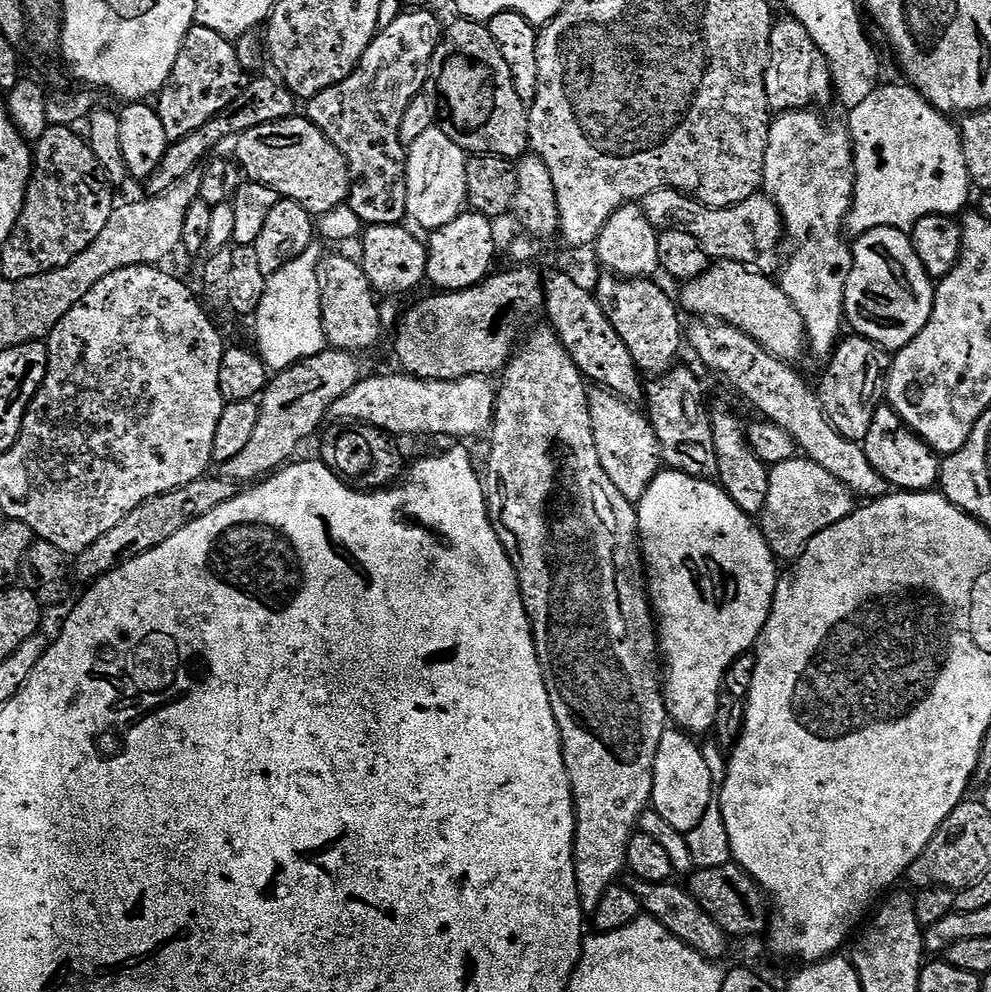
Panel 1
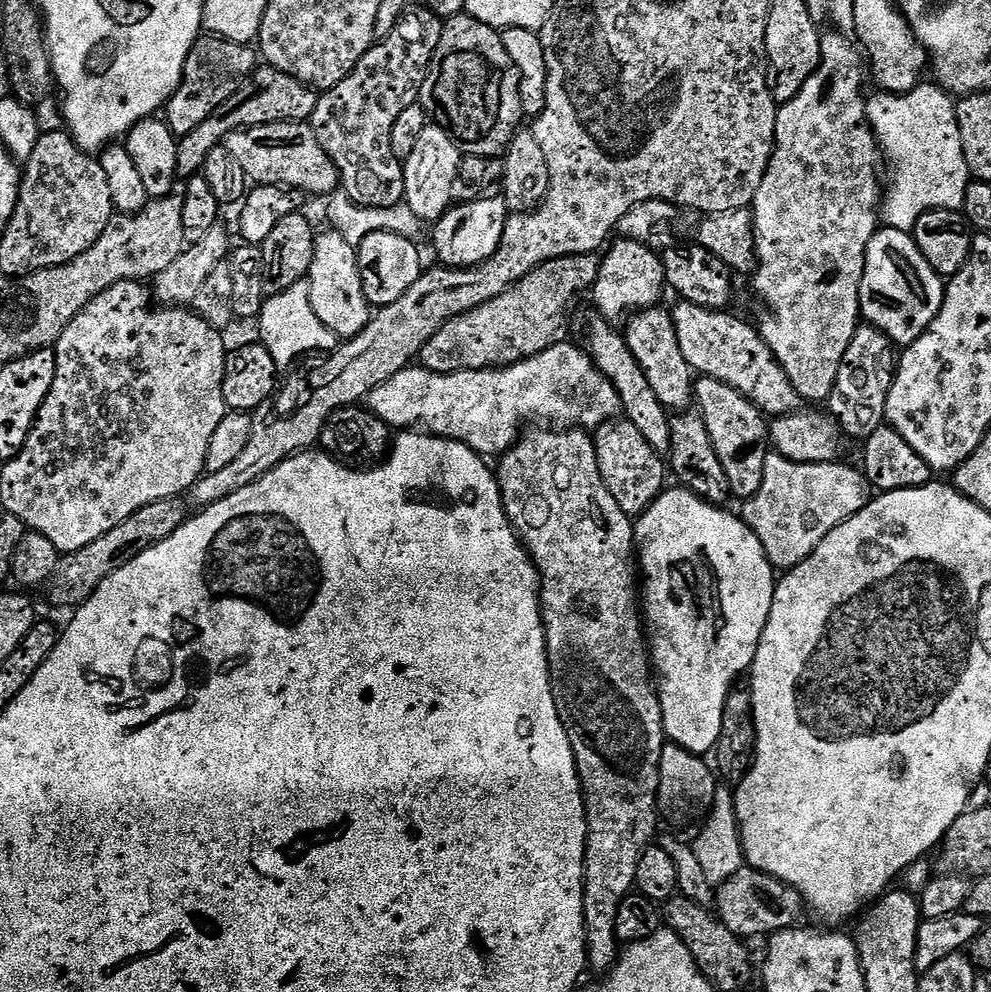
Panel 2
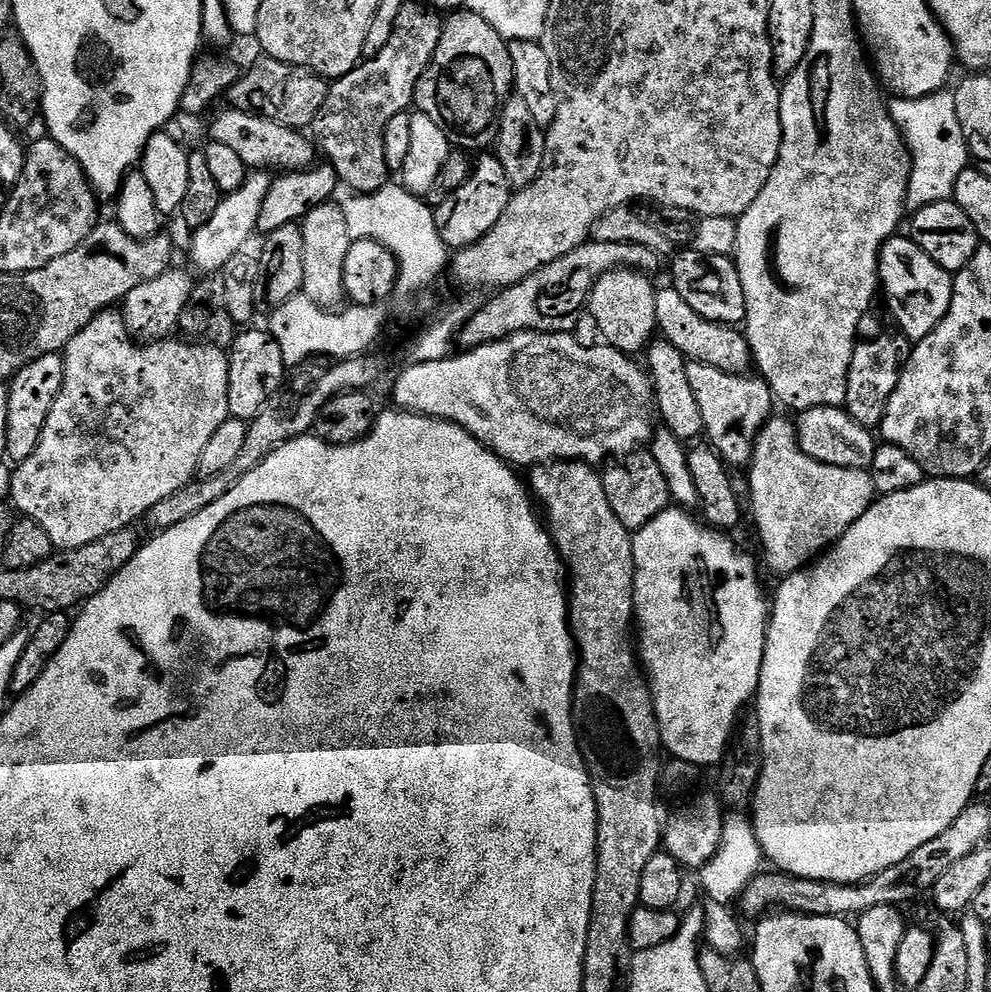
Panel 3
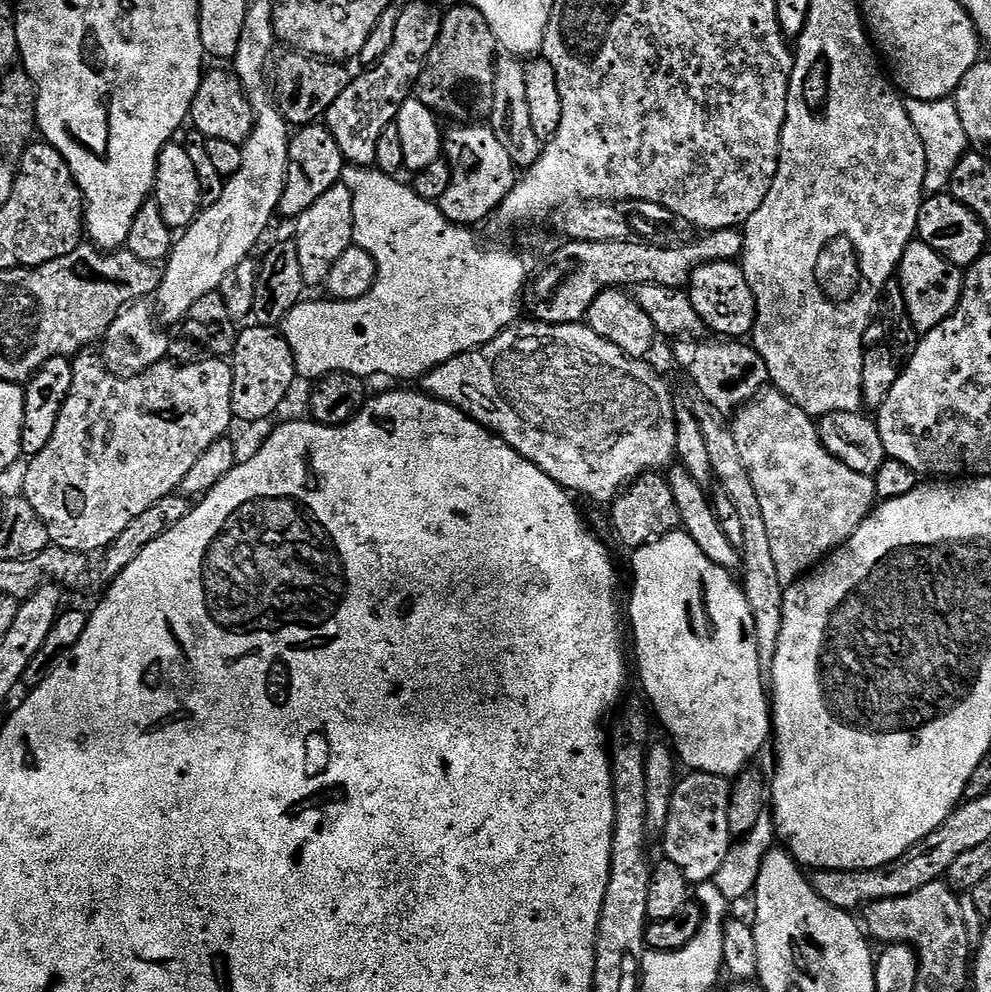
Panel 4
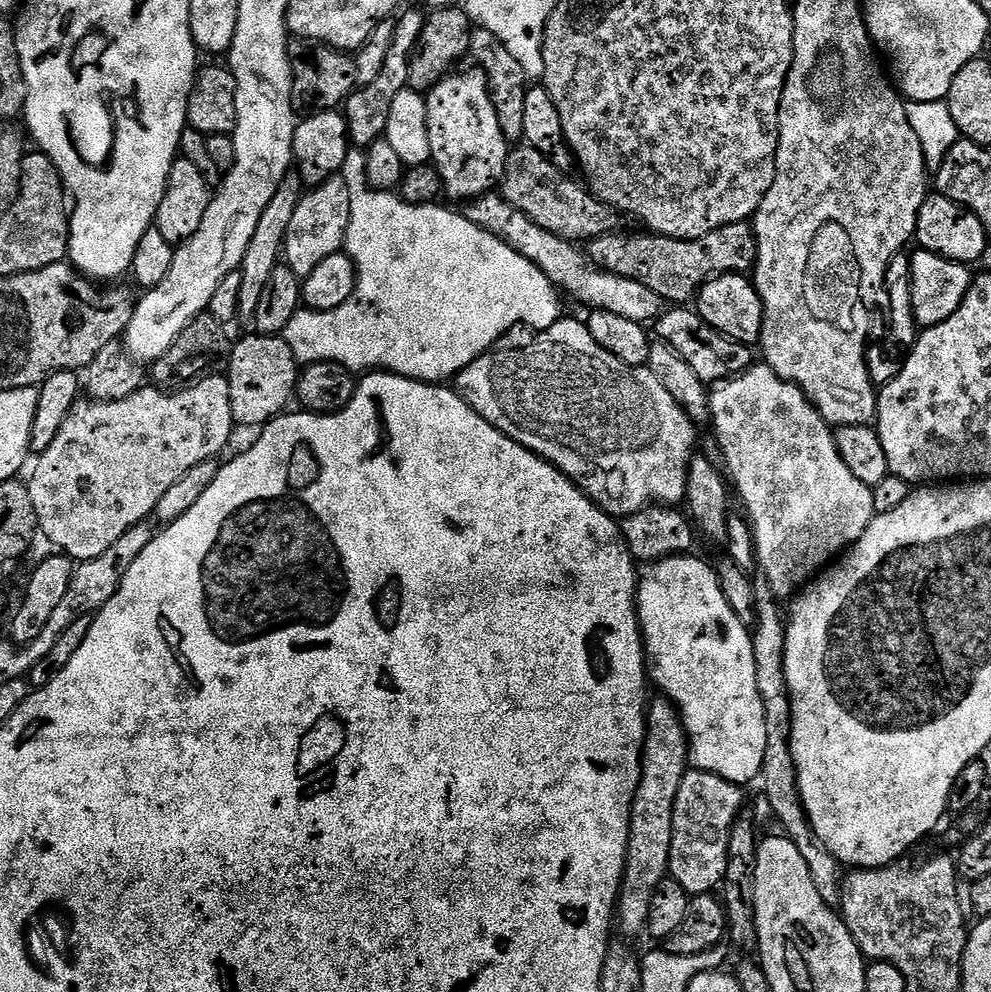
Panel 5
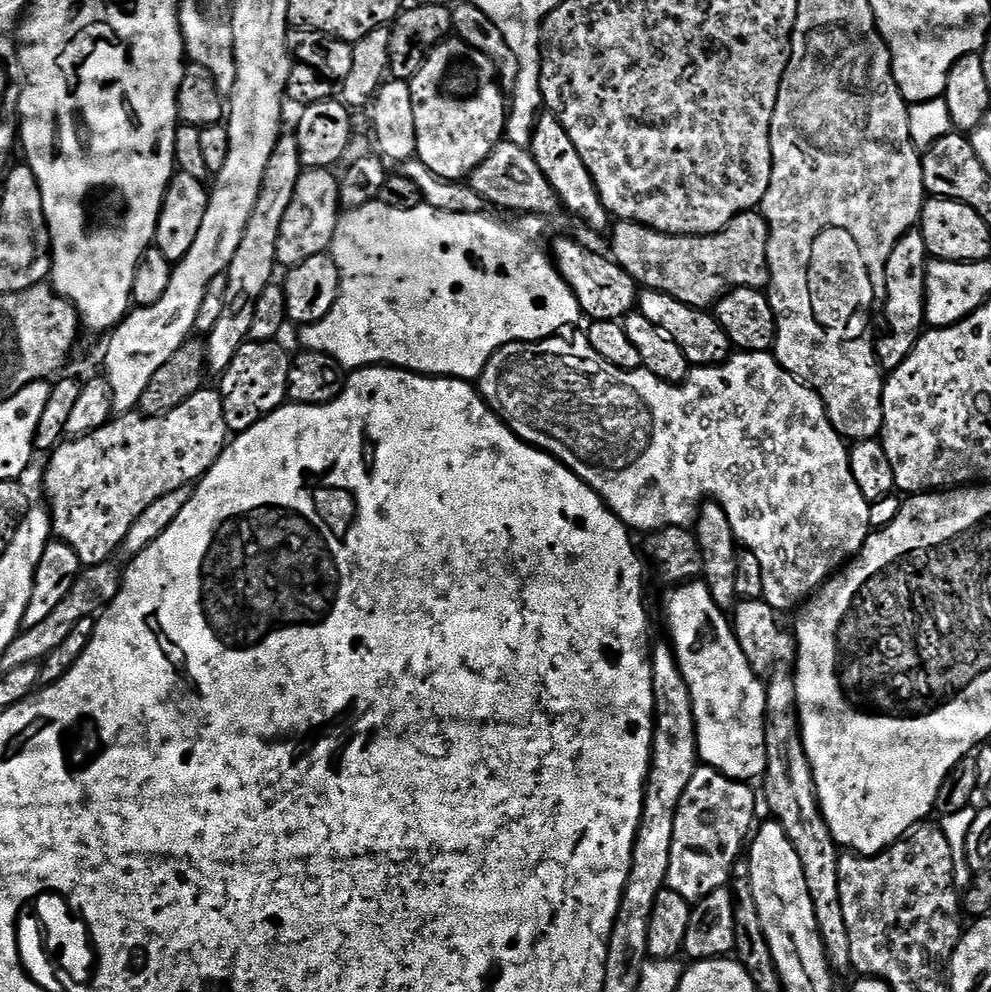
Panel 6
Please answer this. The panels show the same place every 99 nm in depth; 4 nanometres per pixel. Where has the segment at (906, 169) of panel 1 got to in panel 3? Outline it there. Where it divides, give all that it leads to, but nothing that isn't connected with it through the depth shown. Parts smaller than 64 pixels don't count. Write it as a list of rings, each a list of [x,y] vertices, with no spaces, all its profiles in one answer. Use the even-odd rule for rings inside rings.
[[[939,90],[920,99],[896,98],[889,103],[892,120],[899,125],[911,152],[912,172],[906,203],[912,210],[949,199],[955,191],[958,174],[964,172],[970,162],[961,123],[958,122],[956,97],[951,91],[946,91]]]

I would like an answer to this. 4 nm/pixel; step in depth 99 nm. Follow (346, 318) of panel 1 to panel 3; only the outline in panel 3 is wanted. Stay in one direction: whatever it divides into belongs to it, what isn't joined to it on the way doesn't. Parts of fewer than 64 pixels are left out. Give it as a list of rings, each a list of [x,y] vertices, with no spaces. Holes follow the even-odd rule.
[[[329,202],[321,204],[315,208],[309,216],[304,217],[302,221],[302,231],[304,234],[304,287],[303,295],[307,296],[309,301],[317,308],[332,310],[337,307],[339,300],[345,299],[344,294],[344,263],[346,254],[350,250],[354,239],[348,230],[348,220],[344,217],[344,209],[339,203]]]

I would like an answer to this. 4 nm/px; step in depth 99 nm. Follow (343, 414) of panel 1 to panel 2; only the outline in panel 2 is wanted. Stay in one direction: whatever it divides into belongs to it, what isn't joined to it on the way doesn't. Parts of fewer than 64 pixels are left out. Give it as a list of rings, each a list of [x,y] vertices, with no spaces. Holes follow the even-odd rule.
[[[572,342],[555,344],[538,354],[534,354],[525,360],[519,360],[517,364],[509,364],[502,368],[482,368],[480,370],[470,370],[469,372],[431,372],[423,366],[409,366],[394,374],[382,386],[378,386],[370,395],[366,397],[367,411],[374,413],[375,416],[392,430],[419,430],[427,432],[430,436],[441,436],[447,440],[457,440],[460,444],[465,444],[467,448],[472,448],[485,458],[499,458],[516,443],[525,427],[524,420],[549,420],[552,426],[571,426],[573,429],[595,430],[608,420],[617,419],[622,412],[619,392],[606,377],[592,364],[592,359],[583,347],[575,348]]]

